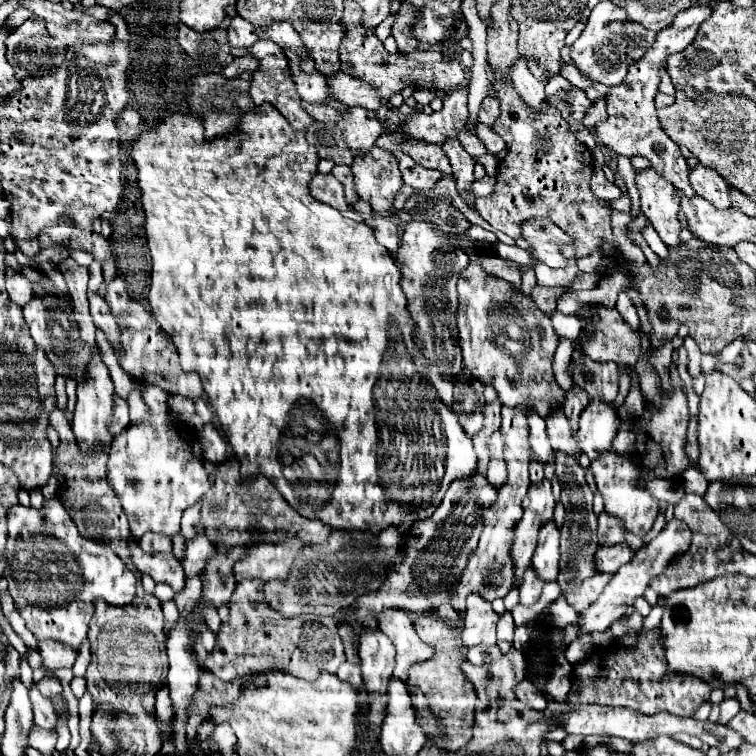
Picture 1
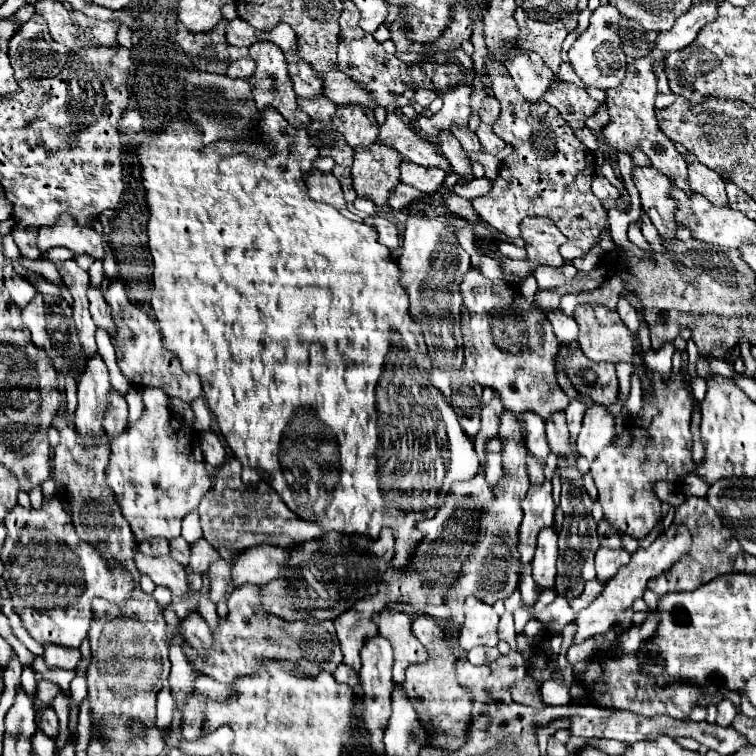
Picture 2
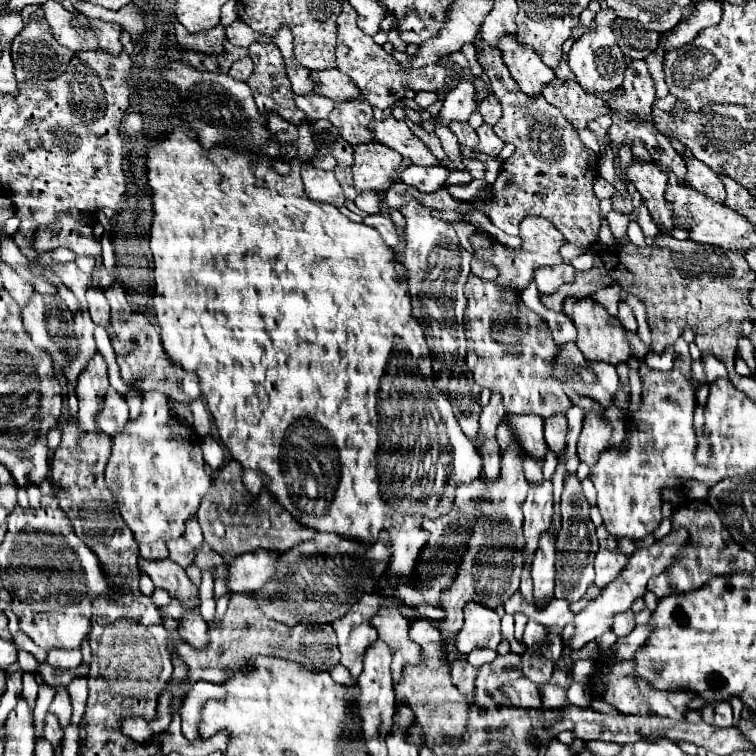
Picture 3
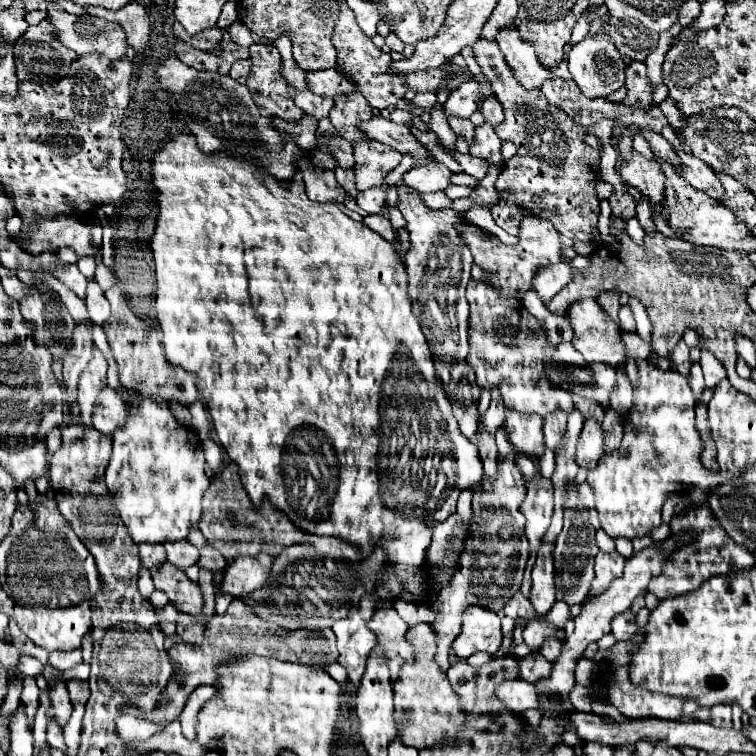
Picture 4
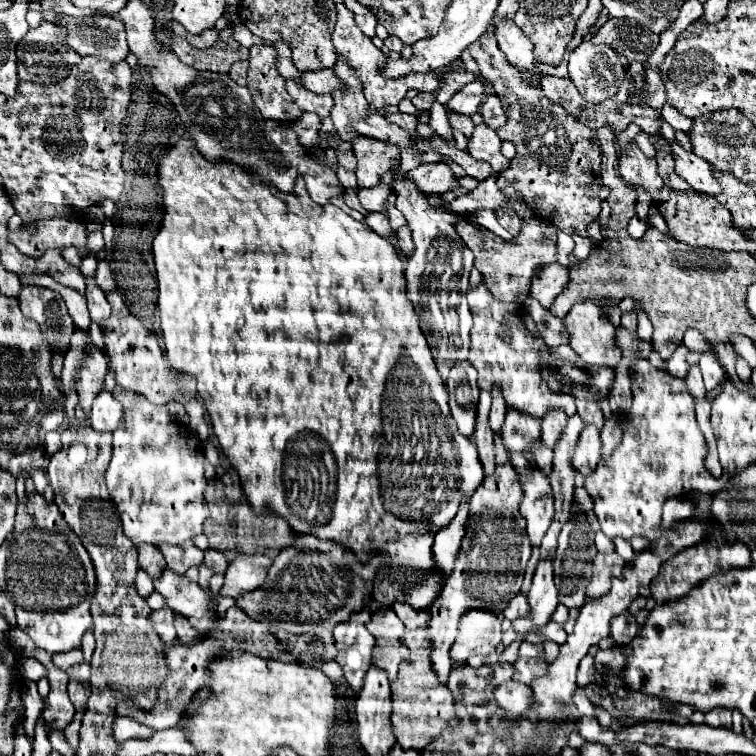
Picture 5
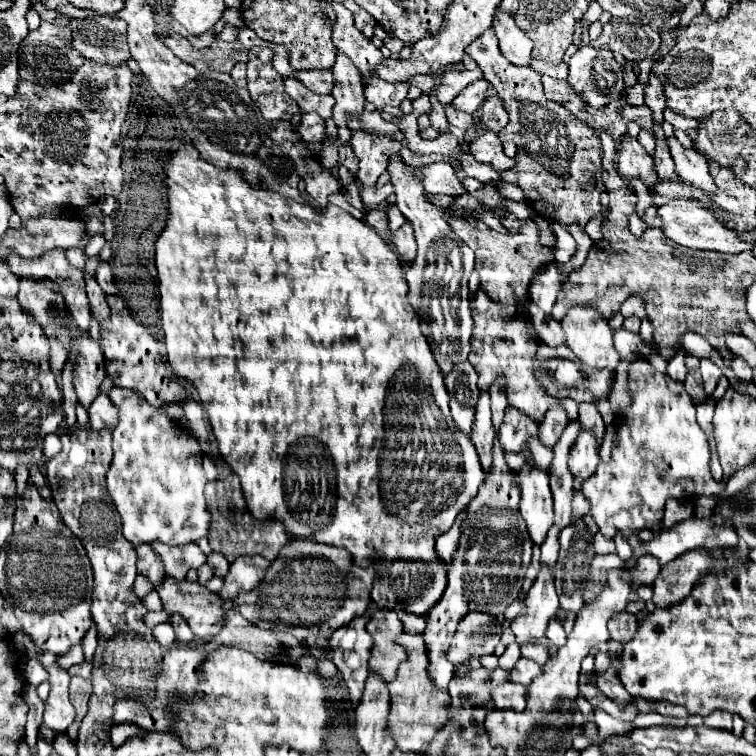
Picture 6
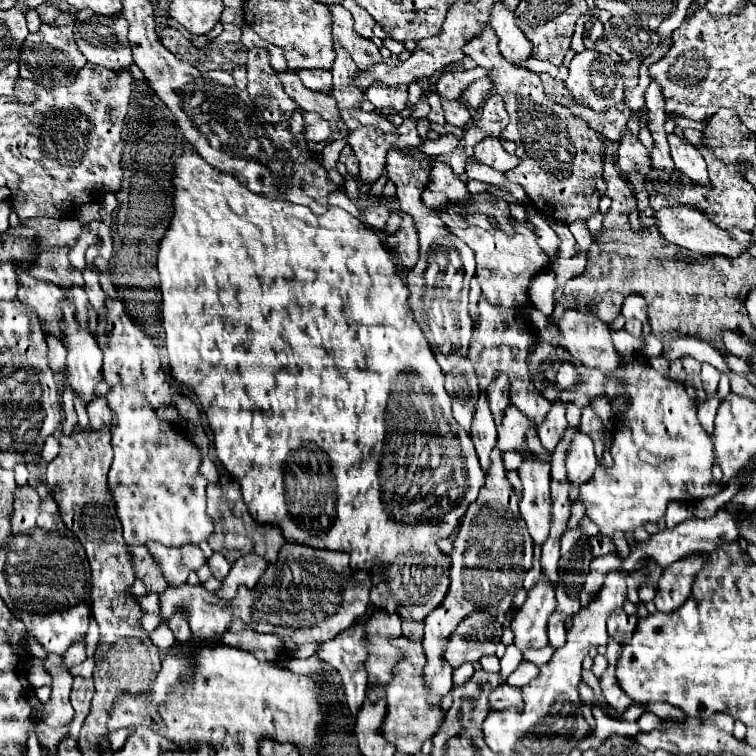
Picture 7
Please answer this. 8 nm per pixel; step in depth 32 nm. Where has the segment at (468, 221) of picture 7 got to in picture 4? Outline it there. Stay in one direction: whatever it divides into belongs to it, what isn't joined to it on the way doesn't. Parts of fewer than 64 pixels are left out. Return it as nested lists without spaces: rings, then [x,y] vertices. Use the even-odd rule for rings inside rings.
[[[526,216],[520,224],[520,244],[518,246],[506,246],[494,236],[486,236],[482,228],[466,226],[464,238],[468,242],[468,248],[472,250],[474,262],[482,266],[488,272],[494,272],[490,278],[492,286],[500,290],[502,296],[520,298],[522,292],[526,292],[532,284],[532,276],[538,268],[558,264],[560,262],[560,232],[552,226],[550,220],[538,218],[538,216]]]

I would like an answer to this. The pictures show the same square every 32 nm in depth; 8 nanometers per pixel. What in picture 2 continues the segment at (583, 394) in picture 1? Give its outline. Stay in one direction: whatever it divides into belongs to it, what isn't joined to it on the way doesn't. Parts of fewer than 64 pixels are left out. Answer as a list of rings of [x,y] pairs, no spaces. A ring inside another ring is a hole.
[[[570,400],[568,408],[564,410],[566,420],[568,420],[568,424],[570,424],[572,442],[576,440],[576,436],[578,436],[578,432],[580,432],[580,416],[584,416],[584,412],[586,412],[586,404],[580,402],[580,400]]]

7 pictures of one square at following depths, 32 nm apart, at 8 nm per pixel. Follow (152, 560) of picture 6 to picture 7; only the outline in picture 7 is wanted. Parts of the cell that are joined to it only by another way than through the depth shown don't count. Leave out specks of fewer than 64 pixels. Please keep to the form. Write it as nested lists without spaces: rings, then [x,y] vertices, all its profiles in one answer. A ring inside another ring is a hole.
[[[130,546],[130,552],[134,556],[136,576],[142,578],[152,592],[162,592],[166,588],[166,580],[162,576],[160,562],[152,560],[152,556],[150,556],[146,546]]]

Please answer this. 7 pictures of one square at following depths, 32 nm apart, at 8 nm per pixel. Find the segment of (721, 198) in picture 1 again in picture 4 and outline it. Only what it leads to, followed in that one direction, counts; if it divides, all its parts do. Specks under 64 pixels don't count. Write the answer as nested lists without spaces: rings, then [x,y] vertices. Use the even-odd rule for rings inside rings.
[[[676,150],[676,152],[682,160],[682,178],[688,184],[692,184],[696,190],[706,192],[710,198],[722,200],[724,198],[724,188],[722,188],[720,180],[716,178],[716,172],[712,172],[712,168],[708,168],[708,164],[704,164],[696,156],[686,154],[684,150]]]

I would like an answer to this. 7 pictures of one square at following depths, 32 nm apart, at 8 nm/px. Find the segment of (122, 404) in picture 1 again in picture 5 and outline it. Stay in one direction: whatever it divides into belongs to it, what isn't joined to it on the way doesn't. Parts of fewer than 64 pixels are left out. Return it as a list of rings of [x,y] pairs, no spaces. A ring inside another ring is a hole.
[[[100,392],[92,406],[92,428],[100,432],[114,432],[124,416],[124,408],[112,392]]]

